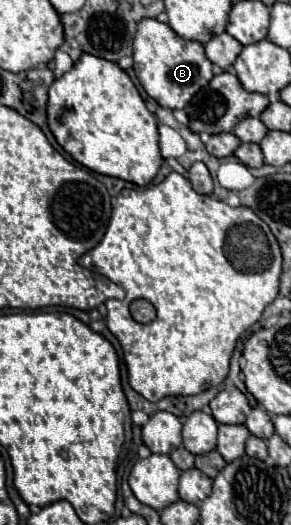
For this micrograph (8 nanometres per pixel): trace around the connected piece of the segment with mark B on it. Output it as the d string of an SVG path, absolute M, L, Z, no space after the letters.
M142 19L134 37L134 71L144 91L166 109L184 109L190 99L214 77L212 63L204 55L204 45L178 37L168 23Z

